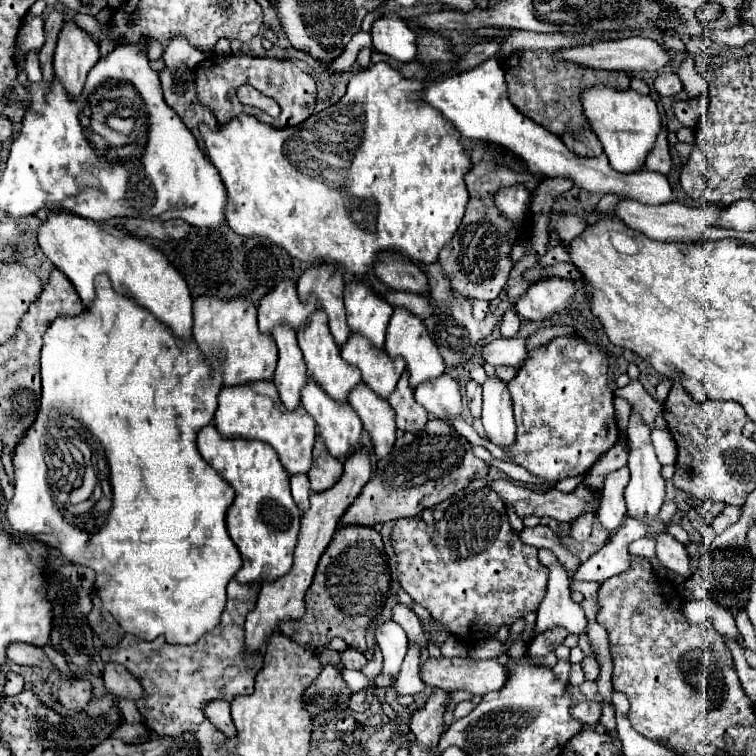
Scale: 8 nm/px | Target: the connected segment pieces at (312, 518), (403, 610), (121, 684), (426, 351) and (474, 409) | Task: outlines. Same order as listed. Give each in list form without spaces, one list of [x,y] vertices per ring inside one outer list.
[[[362,450],[362,452],[358,452],[358,456],[350,456],[350,460],[344,462],[344,474],[332,488],[310,496],[310,510],[304,512],[304,516],[302,516],[302,526],[300,526],[296,548],[294,548],[292,570],[286,576],[274,580],[272,584],[262,586],[256,608],[246,618],[246,638],[244,638],[246,652],[258,652],[262,648],[262,644],[266,644],[266,640],[274,634],[274,630],[282,622],[300,620],[304,616],[304,612],[306,612],[304,594],[312,584],[316,564],[318,564],[322,552],[326,550],[326,546],[330,544],[332,534],[336,532],[342,514],[356,500],[356,496],[360,494],[360,490],[366,486],[368,480],[370,480],[370,460],[368,460],[366,450]]]
[[[398,604],[398,606],[392,610],[392,620],[398,622],[398,624],[404,628],[408,640],[414,642],[414,644],[418,644],[420,650],[428,646],[428,638],[426,638],[424,630],[422,630],[422,624],[420,624],[418,616],[416,616],[410,608],[406,608],[404,604]]]
[[[106,664],[104,668],[104,684],[106,684],[106,690],[110,694],[114,694],[116,698],[126,698],[126,700],[132,700],[132,702],[138,702],[142,700],[142,686],[138,684],[138,680],[134,680],[130,676],[130,672],[118,664]]]
[[[402,308],[394,310],[394,314],[390,318],[390,324],[388,324],[388,330],[386,330],[384,350],[390,358],[402,356],[406,360],[406,368],[410,372],[410,388],[416,388],[418,384],[422,384],[426,380],[434,380],[434,378],[438,378],[446,372],[444,360],[442,360],[438,348],[434,348],[434,342],[430,340],[428,332],[424,328],[424,322],[414,318],[414,314],[410,314],[410,312],[402,312]]]
[[[470,380],[466,384],[466,398],[468,398],[468,408],[472,412],[474,418],[480,418],[480,410],[482,410],[482,388]]]

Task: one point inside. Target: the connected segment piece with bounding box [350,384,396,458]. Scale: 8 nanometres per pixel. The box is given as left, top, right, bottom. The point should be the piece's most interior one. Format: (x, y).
(377, 417)

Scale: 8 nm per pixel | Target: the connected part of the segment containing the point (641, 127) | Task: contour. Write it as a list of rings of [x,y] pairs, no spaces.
[[[590,88],[590,92],[586,92],[582,102],[586,118],[590,120],[598,140],[602,142],[610,166],[622,174],[638,172],[644,166],[662,130],[656,102],[650,96],[636,94],[634,90],[614,92],[612,88]]]

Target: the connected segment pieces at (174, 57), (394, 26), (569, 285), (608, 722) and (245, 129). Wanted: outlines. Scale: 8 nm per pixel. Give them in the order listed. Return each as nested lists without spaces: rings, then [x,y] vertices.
[[[176,38],[170,42],[170,46],[164,50],[164,64],[176,72],[180,66],[196,68],[206,58],[204,52],[192,48],[184,38]]]
[[[384,16],[372,24],[374,50],[398,60],[400,64],[414,62],[418,58],[416,34],[398,16]]]
[[[544,278],[530,286],[530,290],[518,298],[518,316],[530,322],[542,322],[552,314],[568,312],[574,304],[576,284],[564,278]]]
[[[602,702],[602,718],[600,718],[600,724],[606,726],[608,730],[616,728],[616,720],[614,720],[614,704]]]
[[[378,62],[378,64],[370,64],[366,70],[352,76],[352,80],[348,82],[348,90],[340,102],[336,102],[334,106],[330,106],[318,114],[312,114],[308,120],[304,120],[302,124],[298,124],[294,128],[276,130],[276,128],[270,128],[270,126],[258,122],[254,116],[252,118],[238,116],[230,124],[224,124],[214,132],[210,132],[206,126],[202,126],[200,132],[202,132],[204,146],[206,146],[206,154],[208,154],[210,162],[216,166],[216,170],[220,172],[222,182],[228,192],[228,204],[226,204],[228,226],[238,236],[244,236],[244,238],[260,236],[260,238],[270,240],[274,246],[280,246],[296,260],[330,262],[330,264],[334,262],[342,270],[346,270],[358,278],[366,276],[374,268],[376,258],[382,252],[400,254],[418,266],[434,264],[438,260],[440,250],[452,240],[454,232],[458,230],[458,226],[462,222],[462,216],[464,216],[464,210],[468,204],[468,190],[464,184],[464,174],[470,170],[470,158],[464,154],[464,146],[460,144],[458,130],[450,122],[442,120],[442,116],[438,116],[438,112],[434,112],[434,108],[426,108],[426,104],[414,104],[414,100],[410,100],[410,92],[414,92],[414,88],[418,88],[418,84],[424,84],[424,82],[402,78],[398,70],[390,68],[386,62]]]

